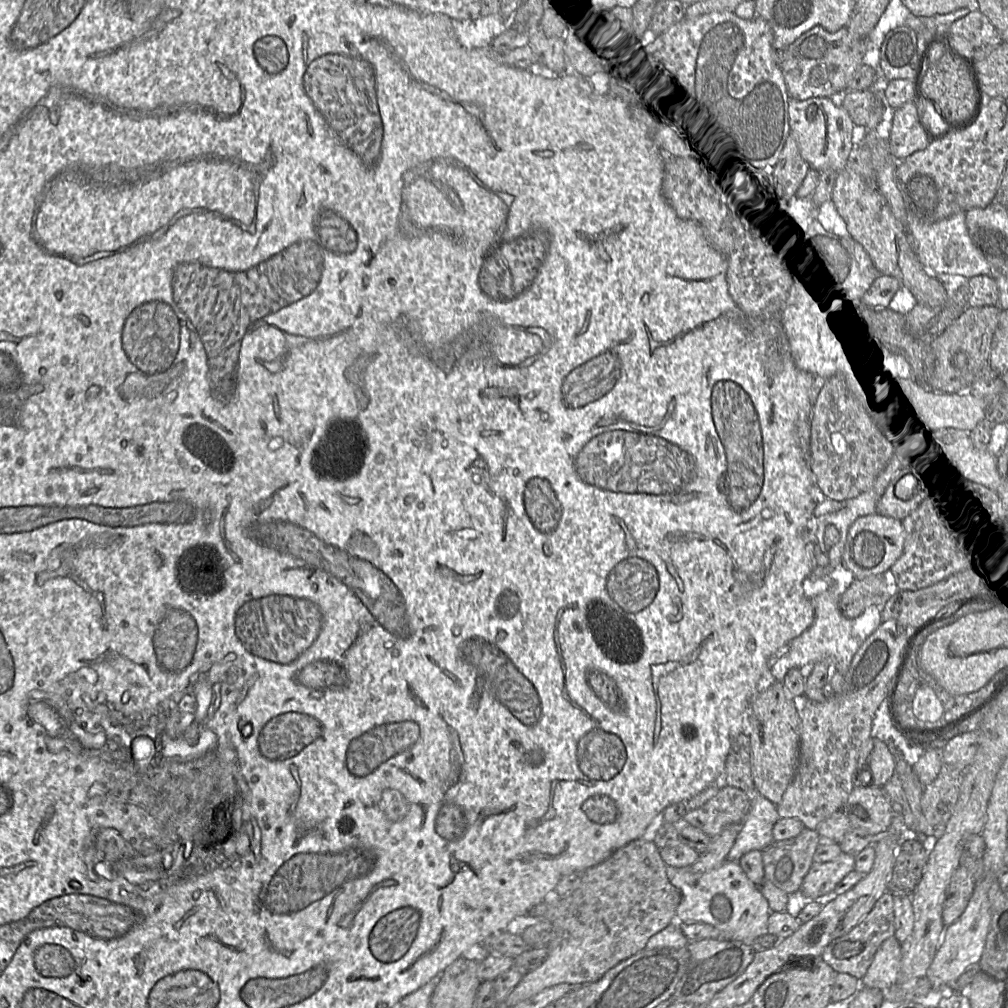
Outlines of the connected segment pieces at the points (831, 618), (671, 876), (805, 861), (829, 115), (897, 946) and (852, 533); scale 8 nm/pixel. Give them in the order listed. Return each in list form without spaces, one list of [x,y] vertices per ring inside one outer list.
[[[828,590],[810,598],[814,608],[812,624],[798,637],[787,645],[771,659],[771,672],[778,682],[783,682],[786,673],[792,668],[800,668],[808,662],[832,662],[841,675],[845,676],[852,659],[863,642],[859,642],[852,635],[852,620],[846,618],[840,611],[839,596],[835,591]]]
[[[725,860],[718,868],[705,873],[695,873],[691,870],[691,866],[678,868],[666,865],[666,874],[669,882],[681,893],[681,900],[676,909],[678,923],[710,924],[721,932],[723,939],[752,944],[752,946],[758,937],[768,933],[770,914],[768,902],[757,890],[756,885],[748,879],[739,862]]]
[[[805,827],[796,837],[773,841],[761,851],[764,878],[786,894],[798,891],[814,863],[819,837]]]
[[[814,97],[807,100],[789,99],[788,115],[790,136],[797,143],[802,158],[810,168],[819,172],[833,170],[841,172],[853,152],[854,123],[848,112],[829,97]]]
[[[895,936],[887,938],[878,948],[860,985],[884,991],[889,989],[898,980],[901,958],[901,943]]]
[[[878,513],[859,517],[849,528],[842,553],[842,564],[854,574],[855,579],[889,571],[903,553],[905,536],[902,522],[898,519]]]

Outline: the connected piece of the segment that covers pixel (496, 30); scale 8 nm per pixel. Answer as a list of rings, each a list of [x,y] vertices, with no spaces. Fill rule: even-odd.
[[[500,13],[490,14],[478,19],[453,19],[455,35],[466,48],[491,48],[495,37],[507,28],[513,27],[514,13],[504,18]]]

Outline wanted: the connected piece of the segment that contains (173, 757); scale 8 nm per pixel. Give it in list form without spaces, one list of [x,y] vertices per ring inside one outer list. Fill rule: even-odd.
[[[209,728],[198,737],[190,739],[170,737],[160,733],[154,739],[154,754],[166,761],[190,761],[198,759],[216,747],[217,736]]]

